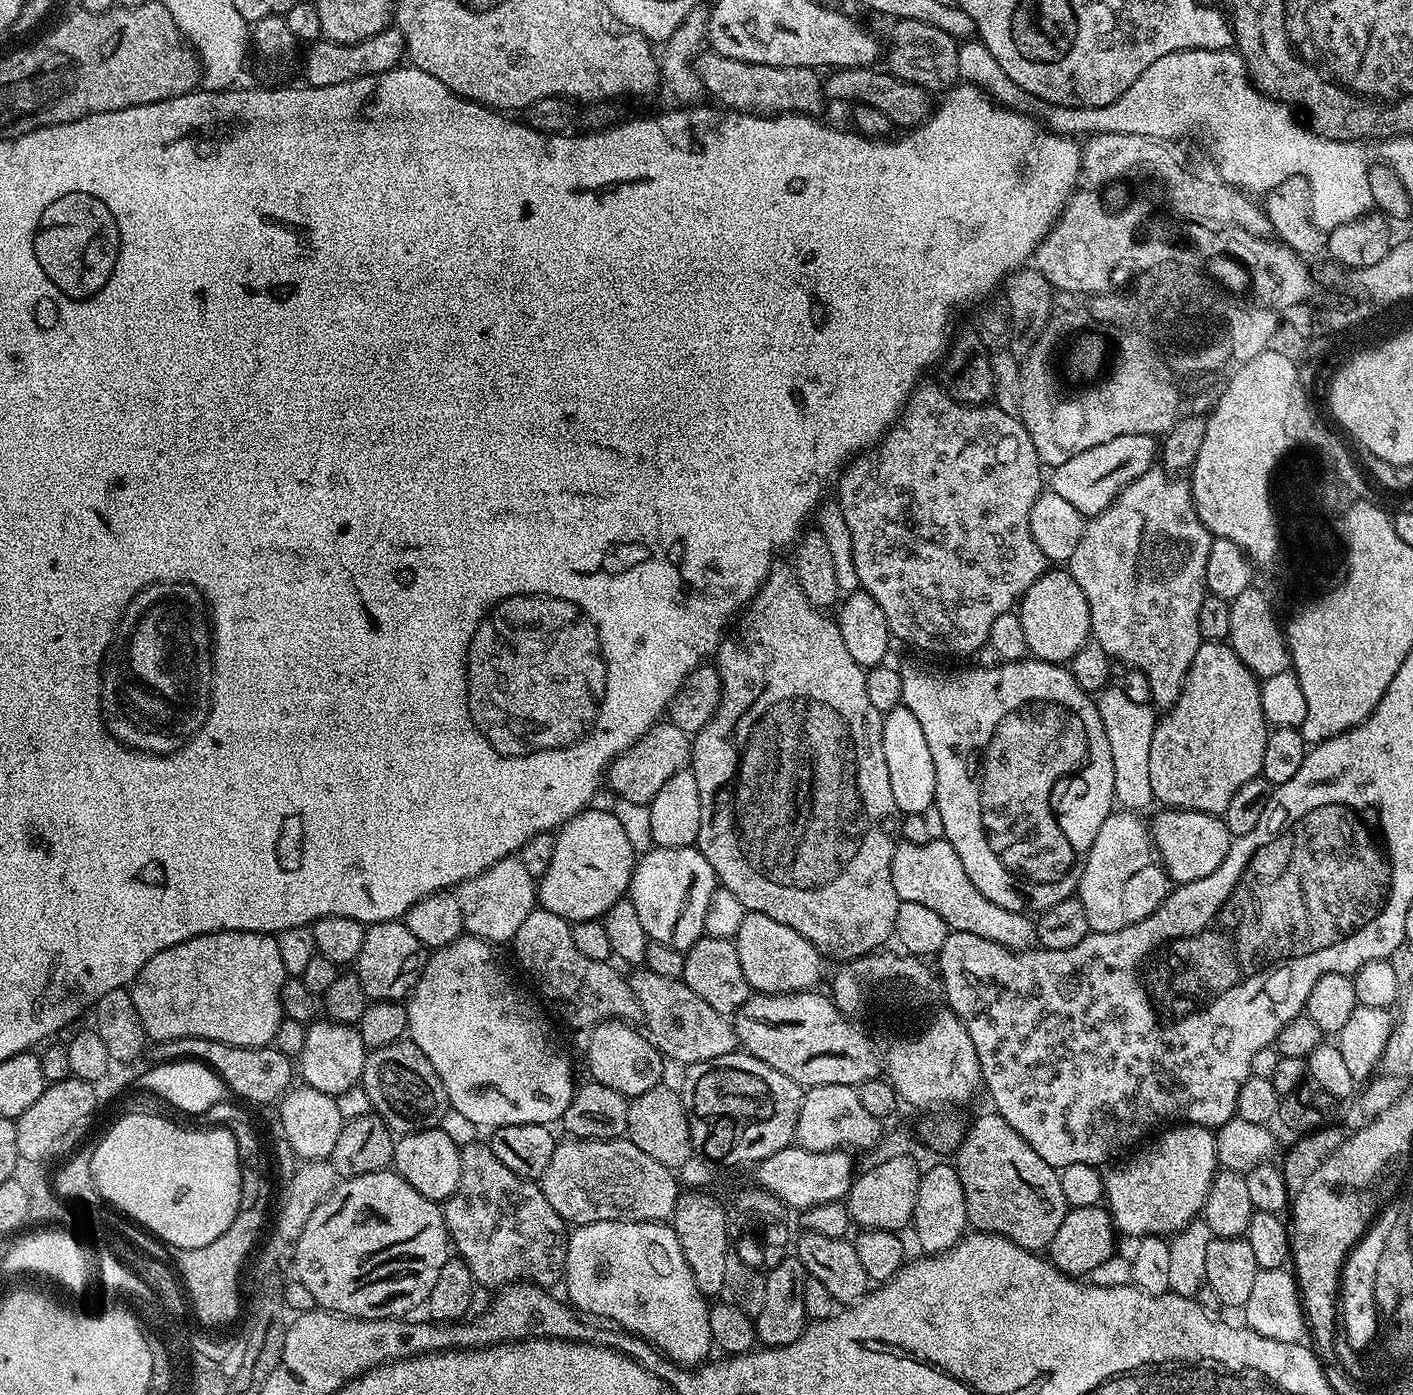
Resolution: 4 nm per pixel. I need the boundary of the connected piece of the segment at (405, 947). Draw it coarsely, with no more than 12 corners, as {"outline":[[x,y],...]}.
{"outline":[[400,920],[365,927],[355,976],[369,1001],[403,1001],[426,949]]}

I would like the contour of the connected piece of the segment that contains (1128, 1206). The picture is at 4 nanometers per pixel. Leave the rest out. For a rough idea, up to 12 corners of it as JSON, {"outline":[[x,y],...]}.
{"outline":[[1172,1129],[1107,1173],[1117,1233],[1168,1238],[1203,1213],[1213,1129]]}

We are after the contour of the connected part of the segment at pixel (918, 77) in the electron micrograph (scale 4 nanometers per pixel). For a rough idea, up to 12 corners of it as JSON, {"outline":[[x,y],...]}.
{"outline":[[917,19],[895,21],[887,69],[944,92],[959,79],[959,43]]}

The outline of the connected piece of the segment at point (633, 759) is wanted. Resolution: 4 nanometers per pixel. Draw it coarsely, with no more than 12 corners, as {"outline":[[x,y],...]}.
{"outline":[[658,722],[606,769],[613,797],[649,805],[689,767],[690,736]]}

